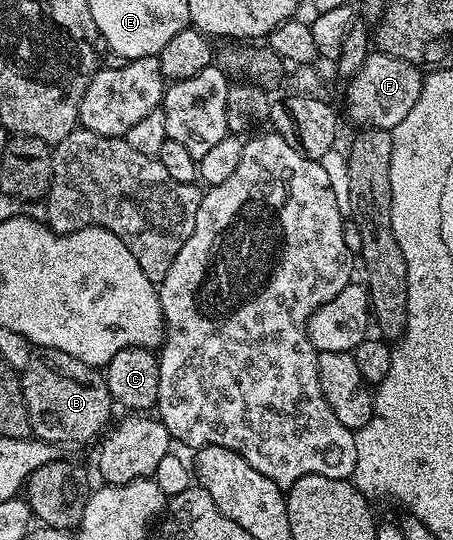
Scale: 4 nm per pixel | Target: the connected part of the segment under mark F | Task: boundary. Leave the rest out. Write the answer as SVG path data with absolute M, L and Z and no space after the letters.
M383 50L370 51L363 66L352 78L353 101L349 104L349 116L357 126L388 128L392 130L411 114L411 106L419 102L425 85L423 72L414 61L391 58Z

